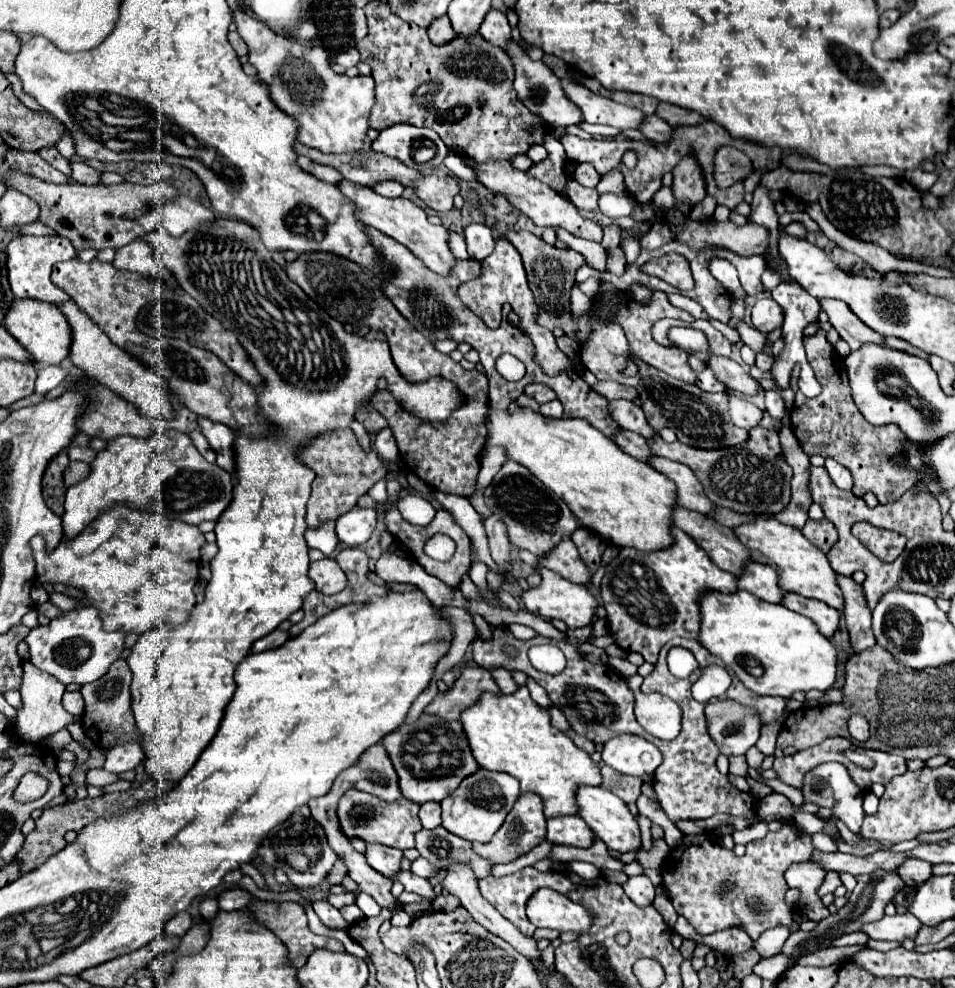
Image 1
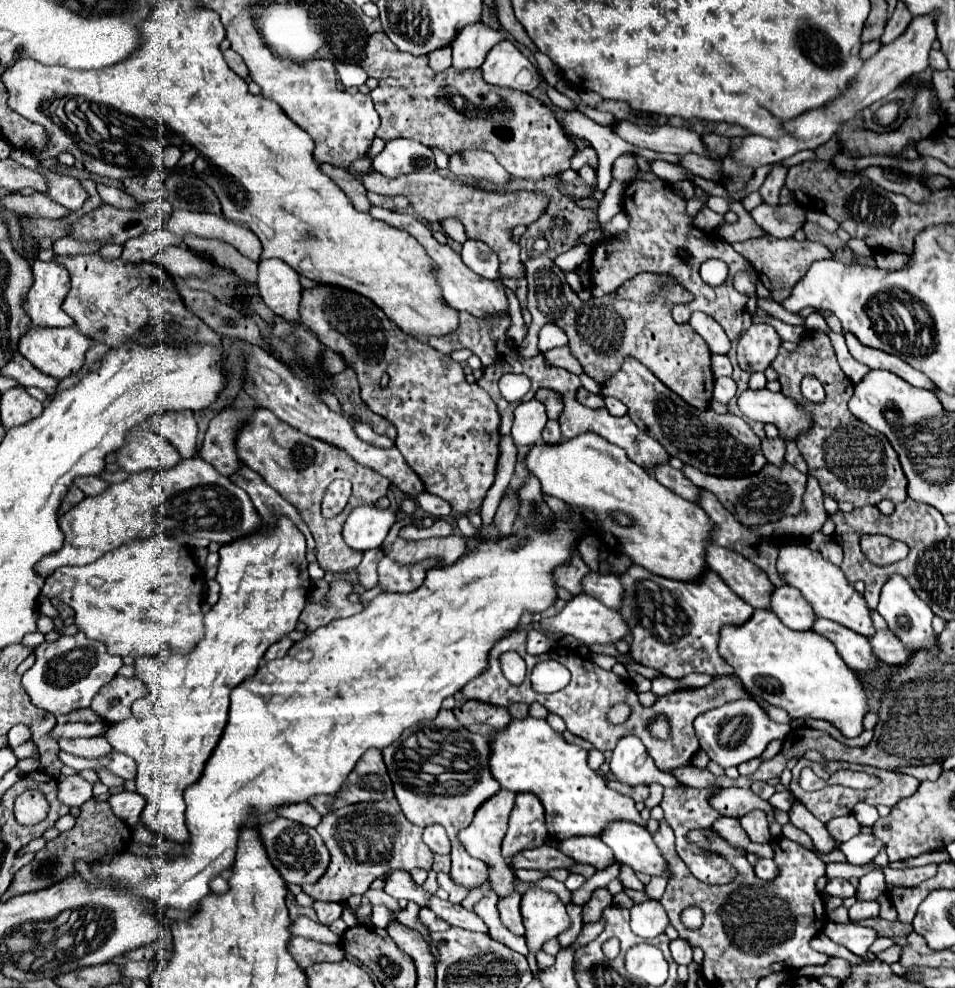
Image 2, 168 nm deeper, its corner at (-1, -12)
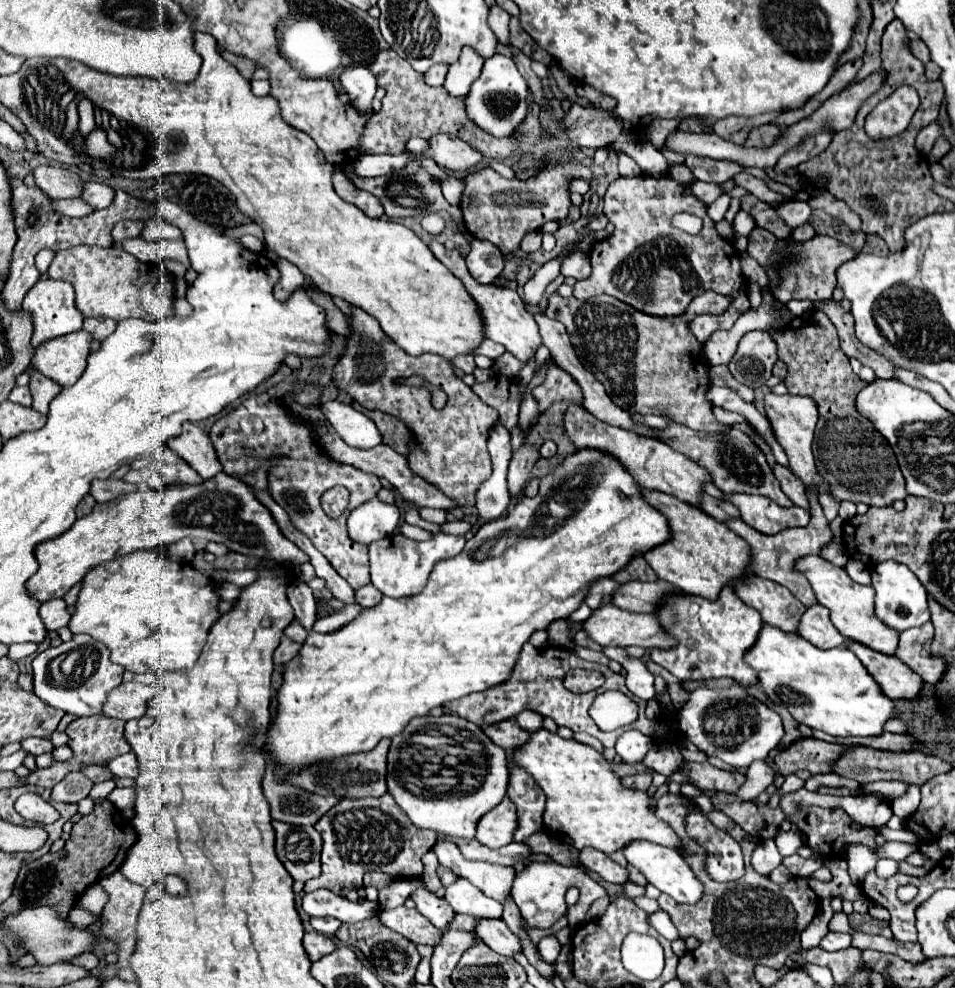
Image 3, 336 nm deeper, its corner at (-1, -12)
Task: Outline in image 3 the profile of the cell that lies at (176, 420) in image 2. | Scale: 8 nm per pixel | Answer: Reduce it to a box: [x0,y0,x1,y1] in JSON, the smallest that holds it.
[167,422,221,478]

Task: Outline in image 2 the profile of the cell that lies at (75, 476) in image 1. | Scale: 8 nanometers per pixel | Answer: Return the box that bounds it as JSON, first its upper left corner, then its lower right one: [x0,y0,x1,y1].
[75,476,109,496]

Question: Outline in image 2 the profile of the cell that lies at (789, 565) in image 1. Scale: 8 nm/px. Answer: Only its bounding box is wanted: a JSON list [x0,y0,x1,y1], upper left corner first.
[777,544,873,638]

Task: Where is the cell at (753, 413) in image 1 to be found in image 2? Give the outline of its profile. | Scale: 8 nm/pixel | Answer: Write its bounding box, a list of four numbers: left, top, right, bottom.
[761,438,785,466]

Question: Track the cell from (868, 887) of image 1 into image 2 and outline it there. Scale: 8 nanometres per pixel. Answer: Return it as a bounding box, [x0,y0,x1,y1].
[857,868,885,900]

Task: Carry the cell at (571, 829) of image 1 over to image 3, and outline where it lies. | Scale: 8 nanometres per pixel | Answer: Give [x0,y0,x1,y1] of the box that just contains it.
[579,848,627,884]

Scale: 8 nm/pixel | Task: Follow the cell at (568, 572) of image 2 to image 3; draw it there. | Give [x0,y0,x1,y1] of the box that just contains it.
[587,578,619,610]

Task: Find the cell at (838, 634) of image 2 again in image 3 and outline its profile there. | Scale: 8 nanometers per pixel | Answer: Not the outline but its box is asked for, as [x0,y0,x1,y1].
[845,640,923,702]

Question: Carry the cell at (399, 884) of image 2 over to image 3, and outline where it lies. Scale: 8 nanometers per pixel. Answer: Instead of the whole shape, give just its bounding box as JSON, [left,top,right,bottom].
[409,888,455,930]

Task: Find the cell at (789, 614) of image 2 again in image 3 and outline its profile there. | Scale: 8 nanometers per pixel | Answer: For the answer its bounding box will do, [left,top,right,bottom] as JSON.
[797,604,845,648]

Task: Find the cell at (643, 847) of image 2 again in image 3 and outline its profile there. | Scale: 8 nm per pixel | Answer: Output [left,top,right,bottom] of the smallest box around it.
[621,840,703,904]

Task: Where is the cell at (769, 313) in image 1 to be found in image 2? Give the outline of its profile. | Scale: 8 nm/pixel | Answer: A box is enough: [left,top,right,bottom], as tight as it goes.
[737,324,781,374]

